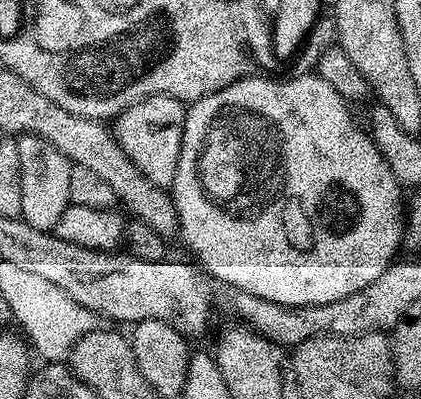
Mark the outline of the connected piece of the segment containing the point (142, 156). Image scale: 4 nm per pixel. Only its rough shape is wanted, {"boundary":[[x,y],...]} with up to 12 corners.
{"boundary":[[139,98],[113,119],[124,156],[174,185],[187,103]]}

